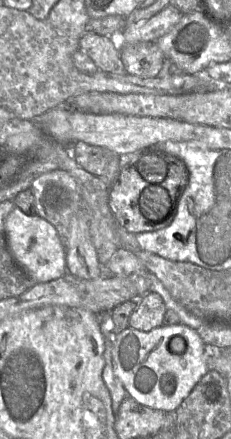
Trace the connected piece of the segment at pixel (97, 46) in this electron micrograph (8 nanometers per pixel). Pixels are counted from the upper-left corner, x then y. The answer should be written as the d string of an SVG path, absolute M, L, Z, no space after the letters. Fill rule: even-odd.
M85 32L77 42L77 48L85 52L95 63L98 70L123 72L120 46L115 38Z

